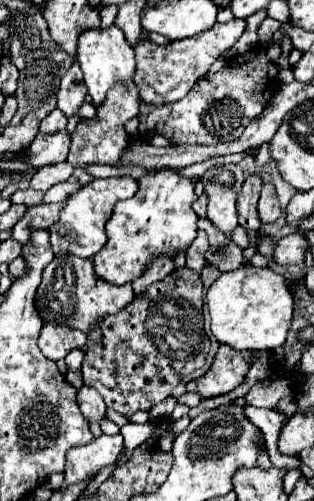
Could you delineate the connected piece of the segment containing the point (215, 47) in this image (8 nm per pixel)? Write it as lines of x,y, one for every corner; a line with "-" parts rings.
232,19
228,23
216,23
214,29
200,33
198,37
188,37
180,41
172,41
170,45
154,45
152,41
142,41
134,47
136,51
136,77
134,83
140,89
140,99
150,105
164,105
170,101
180,101
194,83
208,73
210,65
228,51
244,33
246,21

